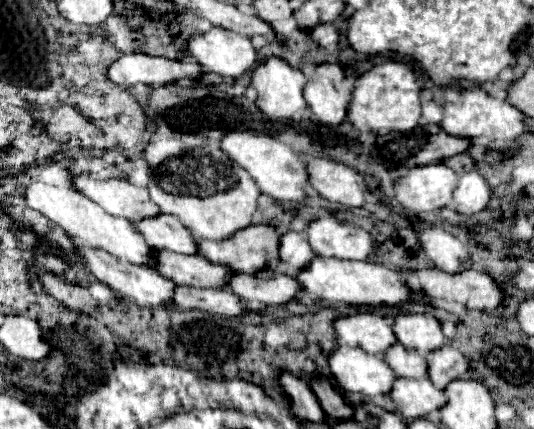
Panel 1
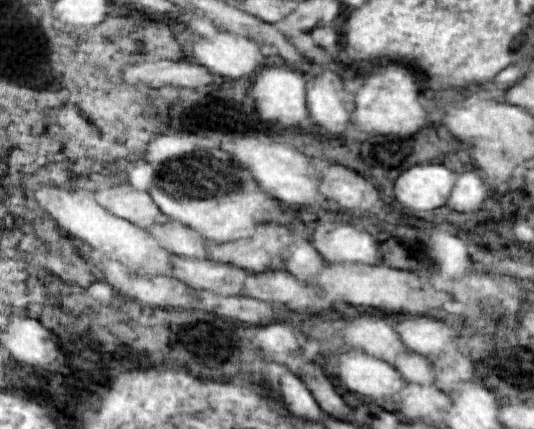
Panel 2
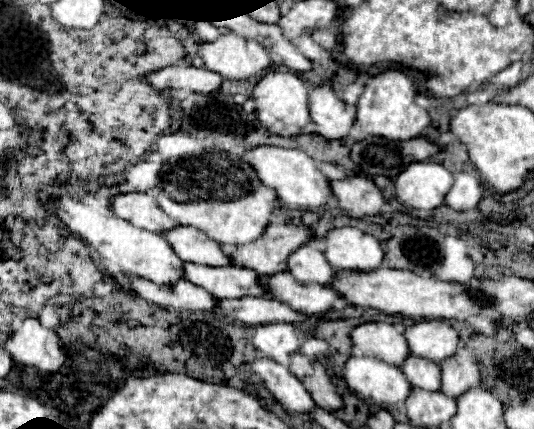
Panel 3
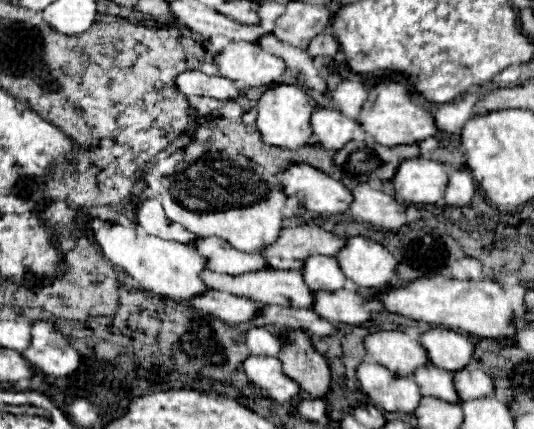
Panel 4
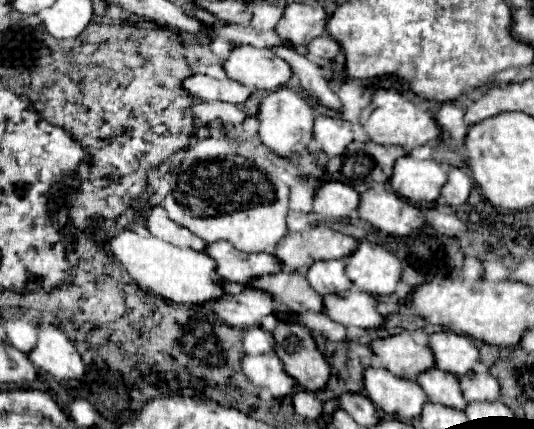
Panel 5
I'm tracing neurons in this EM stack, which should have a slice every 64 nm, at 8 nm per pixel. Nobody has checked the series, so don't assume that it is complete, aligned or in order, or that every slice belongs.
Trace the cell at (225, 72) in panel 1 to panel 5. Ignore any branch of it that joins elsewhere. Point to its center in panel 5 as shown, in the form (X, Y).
(256, 68)

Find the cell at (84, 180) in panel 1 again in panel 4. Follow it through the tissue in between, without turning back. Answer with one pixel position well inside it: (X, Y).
(150, 215)

